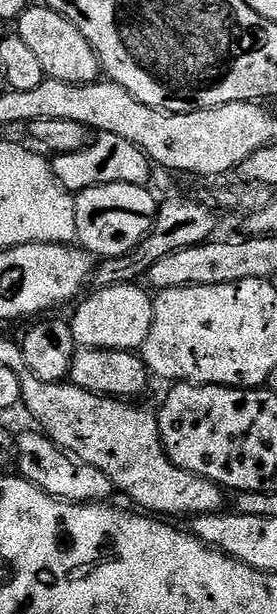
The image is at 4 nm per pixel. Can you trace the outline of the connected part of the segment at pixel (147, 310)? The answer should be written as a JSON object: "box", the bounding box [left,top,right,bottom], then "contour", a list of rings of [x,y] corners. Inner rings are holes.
{"box":[69,283,154,352],"contour":[[[138,283],[112,285],[108,289],[97,289],[74,311],[74,319],[69,320],[78,347],[95,347],[96,349],[116,349],[117,351],[137,352],[144,345],[148,333],[152,329],[154,301],[151,292]]]}

